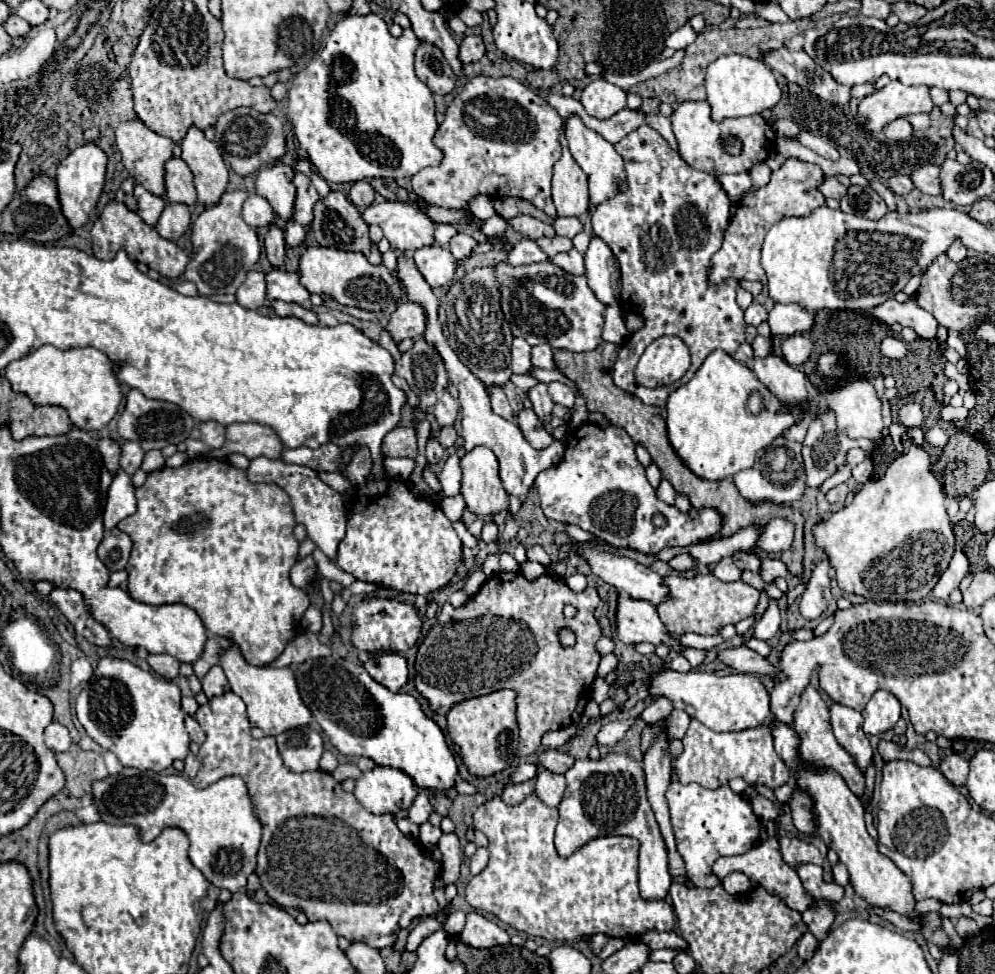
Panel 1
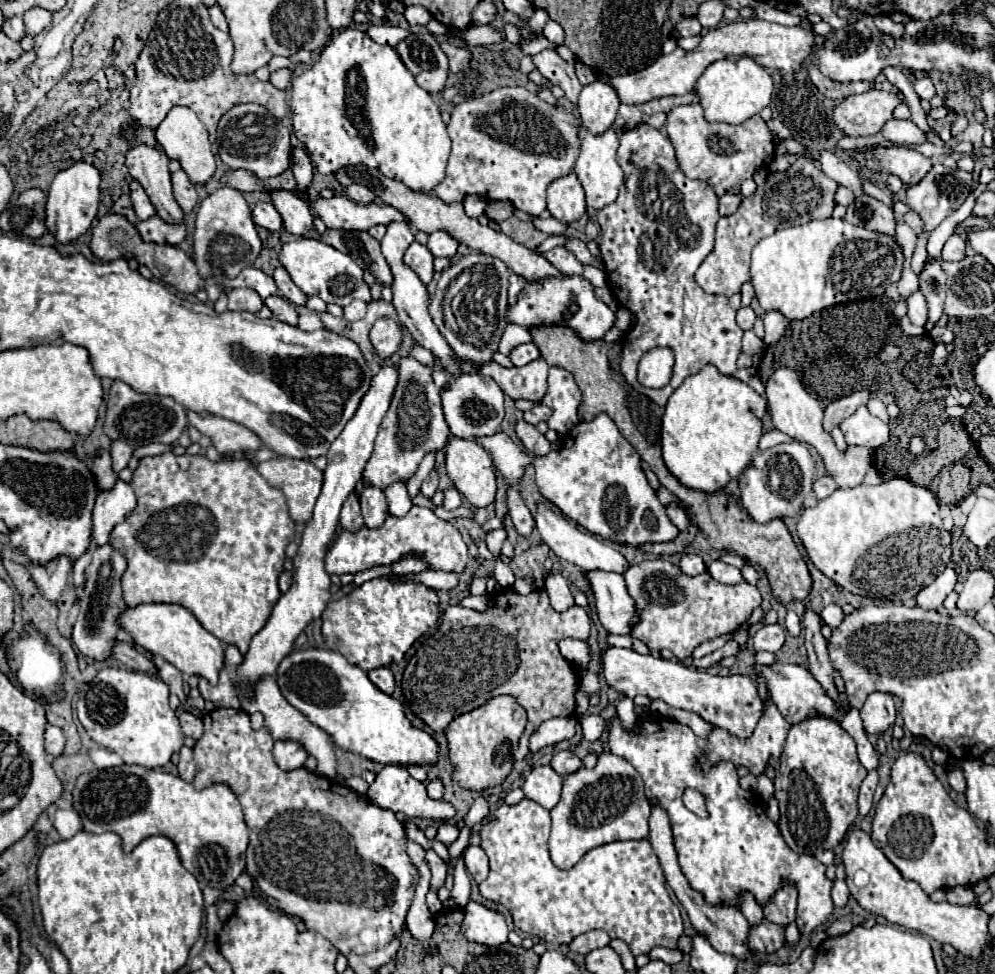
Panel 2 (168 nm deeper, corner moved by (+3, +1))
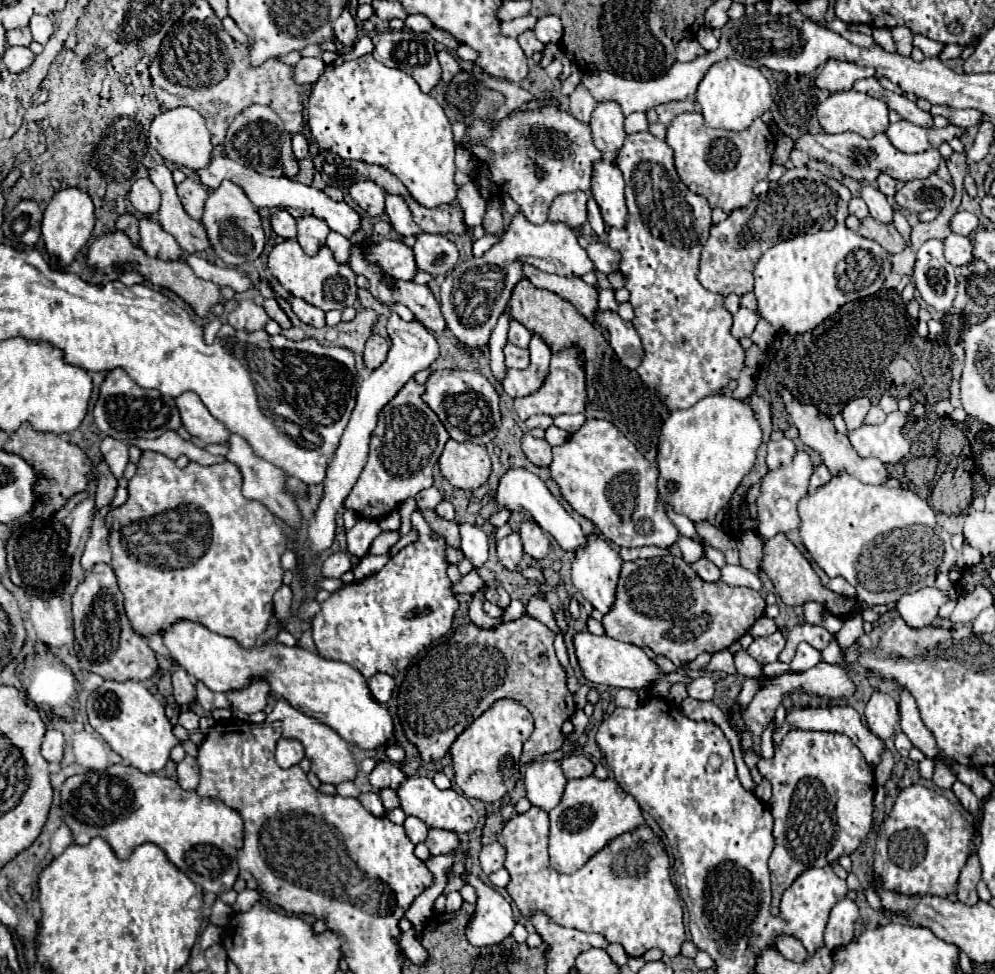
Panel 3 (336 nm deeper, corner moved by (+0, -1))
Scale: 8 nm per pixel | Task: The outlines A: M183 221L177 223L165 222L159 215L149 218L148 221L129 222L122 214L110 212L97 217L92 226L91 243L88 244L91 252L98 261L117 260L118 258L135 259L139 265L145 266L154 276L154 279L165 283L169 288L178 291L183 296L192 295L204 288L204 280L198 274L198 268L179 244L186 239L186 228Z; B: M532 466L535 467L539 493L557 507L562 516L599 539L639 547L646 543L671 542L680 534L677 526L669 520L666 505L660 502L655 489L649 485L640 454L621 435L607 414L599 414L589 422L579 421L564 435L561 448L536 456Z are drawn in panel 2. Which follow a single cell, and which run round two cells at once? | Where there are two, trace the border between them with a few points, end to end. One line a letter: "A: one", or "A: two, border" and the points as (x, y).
A: two, border (136, 224), (136, 229), (147, 241), (178, 245)
B: one

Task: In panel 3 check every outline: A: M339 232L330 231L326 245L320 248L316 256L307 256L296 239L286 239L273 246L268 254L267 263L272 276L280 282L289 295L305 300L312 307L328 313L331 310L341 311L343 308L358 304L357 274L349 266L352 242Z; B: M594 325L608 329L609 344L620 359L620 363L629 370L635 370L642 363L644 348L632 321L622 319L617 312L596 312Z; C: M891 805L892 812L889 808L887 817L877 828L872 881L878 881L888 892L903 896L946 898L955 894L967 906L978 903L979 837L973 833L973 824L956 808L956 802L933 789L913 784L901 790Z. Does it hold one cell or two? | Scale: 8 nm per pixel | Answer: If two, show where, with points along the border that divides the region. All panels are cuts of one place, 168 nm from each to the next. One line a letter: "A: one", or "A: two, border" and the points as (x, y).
A: two, border (325, 246), (339, 263), (346, 263), (348, 265)
B: one
C: two, border (976, 853), (973, 852), (967, 858), (959, 871), (955, 893)

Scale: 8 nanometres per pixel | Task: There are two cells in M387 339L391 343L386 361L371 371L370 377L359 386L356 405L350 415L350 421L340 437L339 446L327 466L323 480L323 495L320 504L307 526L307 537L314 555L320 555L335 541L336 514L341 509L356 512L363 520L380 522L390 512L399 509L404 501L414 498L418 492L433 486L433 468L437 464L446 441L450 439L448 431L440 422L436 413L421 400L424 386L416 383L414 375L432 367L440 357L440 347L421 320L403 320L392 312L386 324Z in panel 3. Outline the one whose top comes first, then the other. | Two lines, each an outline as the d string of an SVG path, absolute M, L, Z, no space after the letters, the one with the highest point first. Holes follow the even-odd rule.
M392 312L386 324L387 339L391 343L386 361L371 371L370 377L359 386L356 405L350 415L350 421L340 437L339 446L327 466L323 480L323 495L320 504L307 526L307 537L310 549L314 555L320 555L323 550L330 548L335 541L336 514L343 509L344 499L348 496L353 484L356 484L362 473L365 461L368 459L369 440L376 428L378 413L397 392L403 388L414 375L432 367L432 363L440 357L440 347L434 337L421 320L403 320Z
M408 380L380 410L369 440L368 459L356 484L344 499L343 509L356 512L363 520L378 523L399 509L404 501L433 486L433 468L450 436L436 413L421 400L423 392L422 383Z

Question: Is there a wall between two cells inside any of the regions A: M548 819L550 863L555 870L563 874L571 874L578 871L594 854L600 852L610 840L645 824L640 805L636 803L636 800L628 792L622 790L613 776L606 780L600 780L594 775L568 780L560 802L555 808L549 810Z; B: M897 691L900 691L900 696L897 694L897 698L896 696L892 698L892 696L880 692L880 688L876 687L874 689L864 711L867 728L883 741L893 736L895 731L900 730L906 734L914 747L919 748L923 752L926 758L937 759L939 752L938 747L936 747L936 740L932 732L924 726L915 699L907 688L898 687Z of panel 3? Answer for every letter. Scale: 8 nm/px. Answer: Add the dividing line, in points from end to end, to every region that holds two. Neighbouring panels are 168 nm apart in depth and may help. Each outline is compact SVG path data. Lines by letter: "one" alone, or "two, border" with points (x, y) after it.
A: one
B: two, border (897, 697), (898, 713), (898, 729)

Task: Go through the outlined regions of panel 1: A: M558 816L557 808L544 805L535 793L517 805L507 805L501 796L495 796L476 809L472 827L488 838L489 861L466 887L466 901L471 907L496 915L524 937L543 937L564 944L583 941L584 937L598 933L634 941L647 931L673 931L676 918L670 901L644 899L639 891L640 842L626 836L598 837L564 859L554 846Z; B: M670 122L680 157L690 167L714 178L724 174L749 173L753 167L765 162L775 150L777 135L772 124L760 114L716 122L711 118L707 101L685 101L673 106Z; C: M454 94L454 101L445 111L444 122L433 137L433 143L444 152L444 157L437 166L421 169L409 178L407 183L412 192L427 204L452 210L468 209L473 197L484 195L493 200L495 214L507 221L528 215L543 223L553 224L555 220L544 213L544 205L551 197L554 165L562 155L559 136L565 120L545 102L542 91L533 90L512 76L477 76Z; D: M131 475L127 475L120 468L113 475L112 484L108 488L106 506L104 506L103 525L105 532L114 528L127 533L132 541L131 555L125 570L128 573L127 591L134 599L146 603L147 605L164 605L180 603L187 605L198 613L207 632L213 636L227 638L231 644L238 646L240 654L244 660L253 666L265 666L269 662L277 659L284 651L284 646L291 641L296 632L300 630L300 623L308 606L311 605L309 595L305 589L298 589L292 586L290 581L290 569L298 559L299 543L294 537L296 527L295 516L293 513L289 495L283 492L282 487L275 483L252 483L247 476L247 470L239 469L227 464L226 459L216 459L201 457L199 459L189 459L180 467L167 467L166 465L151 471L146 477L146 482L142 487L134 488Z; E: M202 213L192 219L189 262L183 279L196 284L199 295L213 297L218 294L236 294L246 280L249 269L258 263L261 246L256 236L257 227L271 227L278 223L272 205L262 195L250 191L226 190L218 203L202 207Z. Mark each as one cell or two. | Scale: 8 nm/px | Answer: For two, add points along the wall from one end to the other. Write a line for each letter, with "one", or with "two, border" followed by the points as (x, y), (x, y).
A: one
B: one
C: two, border (493, 200), (498, 197), (514, 196), (528, 200), (543, 210)
D: two, border (135, 489), (136, 510), (126, 516), (117, 527)
E: two, border (250, 192), (244, 199), (240, 214), (248, 225), (255, 227)

